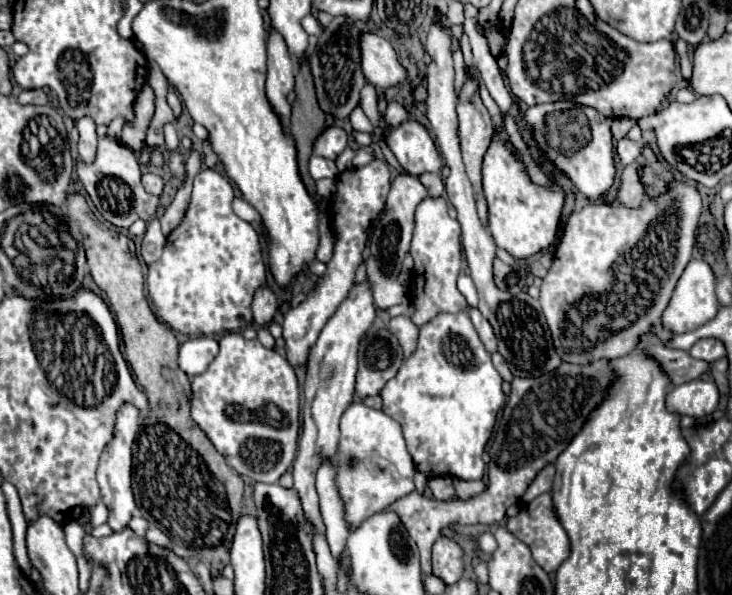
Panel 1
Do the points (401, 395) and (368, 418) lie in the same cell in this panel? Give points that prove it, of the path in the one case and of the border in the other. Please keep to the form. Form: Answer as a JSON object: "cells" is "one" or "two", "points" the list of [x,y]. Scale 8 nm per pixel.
{"cells":"two","points":[[381,410],[389,415],[389,417],[395,419],[401,426],[406,446],[415,464],[416,471]]}

